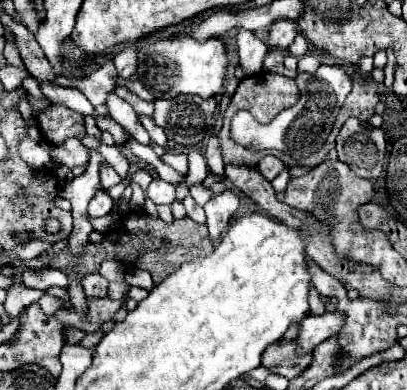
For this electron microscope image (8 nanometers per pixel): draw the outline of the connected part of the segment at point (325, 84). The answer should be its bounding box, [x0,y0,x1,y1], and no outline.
[231,65,353,159]

